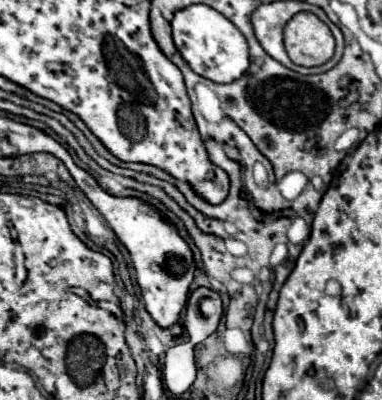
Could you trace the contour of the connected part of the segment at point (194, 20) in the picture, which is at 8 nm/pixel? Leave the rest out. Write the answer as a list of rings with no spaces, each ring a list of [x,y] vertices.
[[[189,5],[175,11],[171,19],[171,33],[175,47],[187,65],[201,77],[215,83],[231,83],[239,79],[249,67],[249,47],[241,31],[209,5]]]

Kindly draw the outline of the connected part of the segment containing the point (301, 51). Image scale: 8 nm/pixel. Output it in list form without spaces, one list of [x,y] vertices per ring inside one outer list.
[[[297,13],[285,25],[285,49],[293,63],[303,67],[323,65],[333,57],[335,39],[325,23],[311,13]]]

